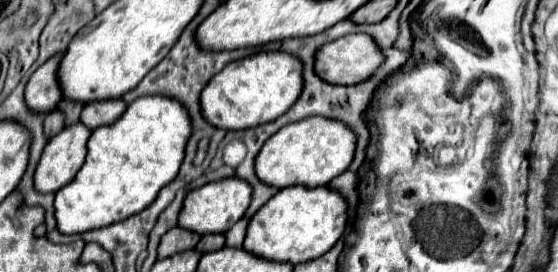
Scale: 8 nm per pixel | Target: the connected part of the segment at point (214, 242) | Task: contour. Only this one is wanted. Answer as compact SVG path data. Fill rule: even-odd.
M211 233L211 235L203 235L195 249L201 251L201 253L209 253L209 251L221 249L221 247L225 247L225 235L221 235L221 233Z

